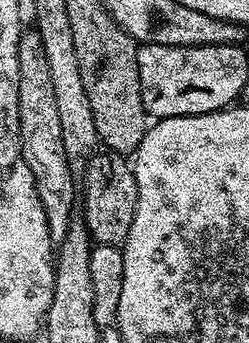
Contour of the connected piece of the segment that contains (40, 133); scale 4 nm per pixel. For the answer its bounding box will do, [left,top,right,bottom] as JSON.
[20,29,76,244]

